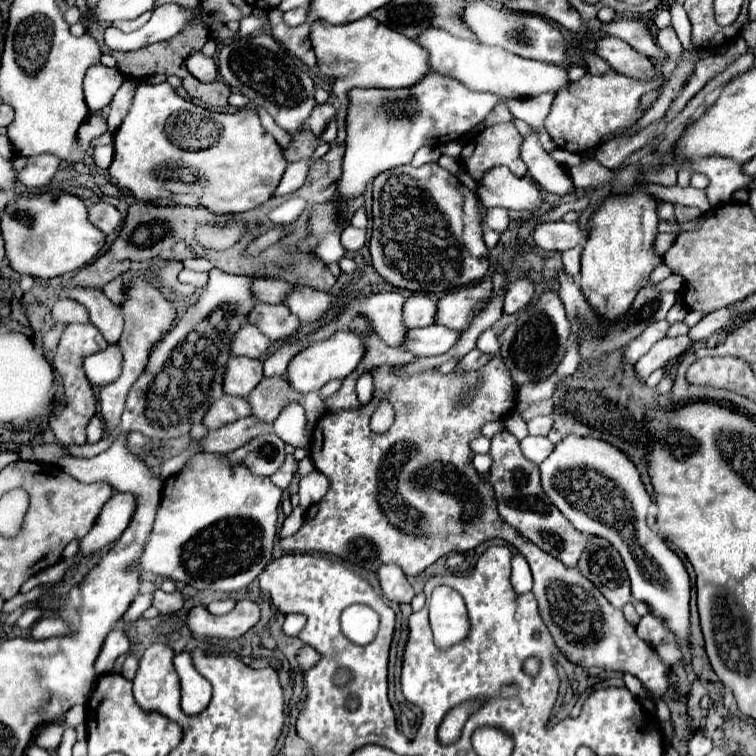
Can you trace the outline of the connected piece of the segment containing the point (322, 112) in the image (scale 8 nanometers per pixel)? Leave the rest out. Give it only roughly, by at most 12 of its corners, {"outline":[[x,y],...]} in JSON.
{"outline":[[331,103],[317,105],[307,119],[315,137],[335,119]]}

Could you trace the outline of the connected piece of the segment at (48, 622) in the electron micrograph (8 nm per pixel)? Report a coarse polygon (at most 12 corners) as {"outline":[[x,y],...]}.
{"outline":[[49,615],[31,627],[33,639],[67,633],[67,623]]}

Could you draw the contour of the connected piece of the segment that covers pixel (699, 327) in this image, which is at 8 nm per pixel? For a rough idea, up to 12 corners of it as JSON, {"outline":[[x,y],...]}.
{"outline":[[719,309],[689,329],[691,341],[707,339],[731,323],[731,309]]}

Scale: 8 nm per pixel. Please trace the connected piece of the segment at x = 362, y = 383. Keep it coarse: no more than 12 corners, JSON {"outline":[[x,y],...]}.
{"outline":[[371,373],[357,381],[359,403],[367,405],[373,397]]}

